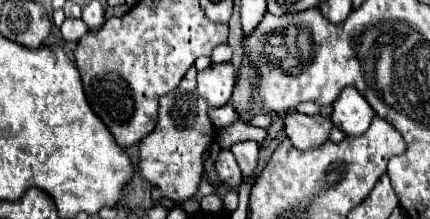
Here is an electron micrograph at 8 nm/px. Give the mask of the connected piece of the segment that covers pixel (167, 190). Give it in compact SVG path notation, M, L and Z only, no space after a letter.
M191 67L179 87L159 99L157 127L139 143L137 169L139 175L153 185L151 197L155 201L161 197L185 201L195 195L201 177L201 155L215 139L215 129L207 117L209 105L195 89L195 75L197 71Z

